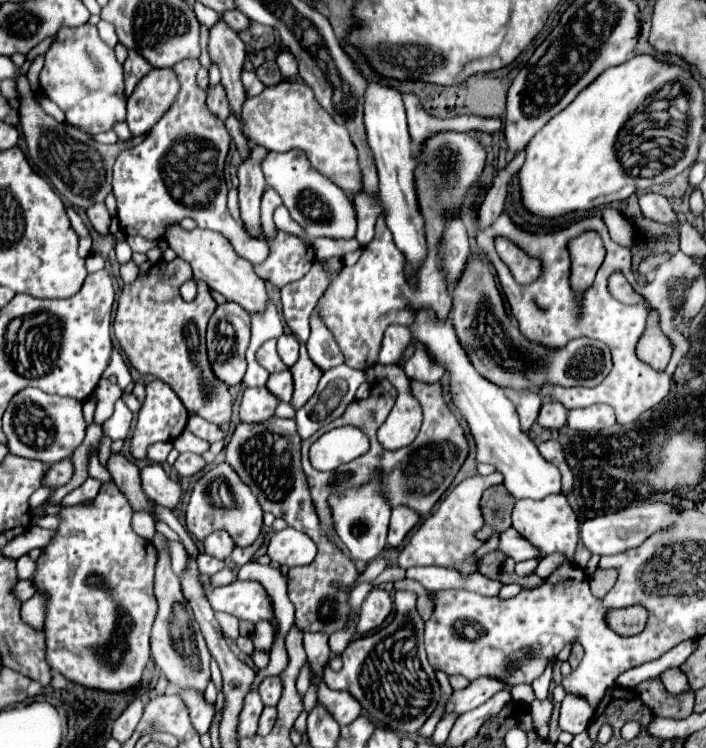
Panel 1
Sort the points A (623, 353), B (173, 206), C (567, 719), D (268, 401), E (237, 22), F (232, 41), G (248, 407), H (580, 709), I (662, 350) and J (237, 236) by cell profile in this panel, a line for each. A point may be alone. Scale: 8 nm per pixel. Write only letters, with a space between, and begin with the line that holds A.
A
B J
C H
D G
E
F
I

